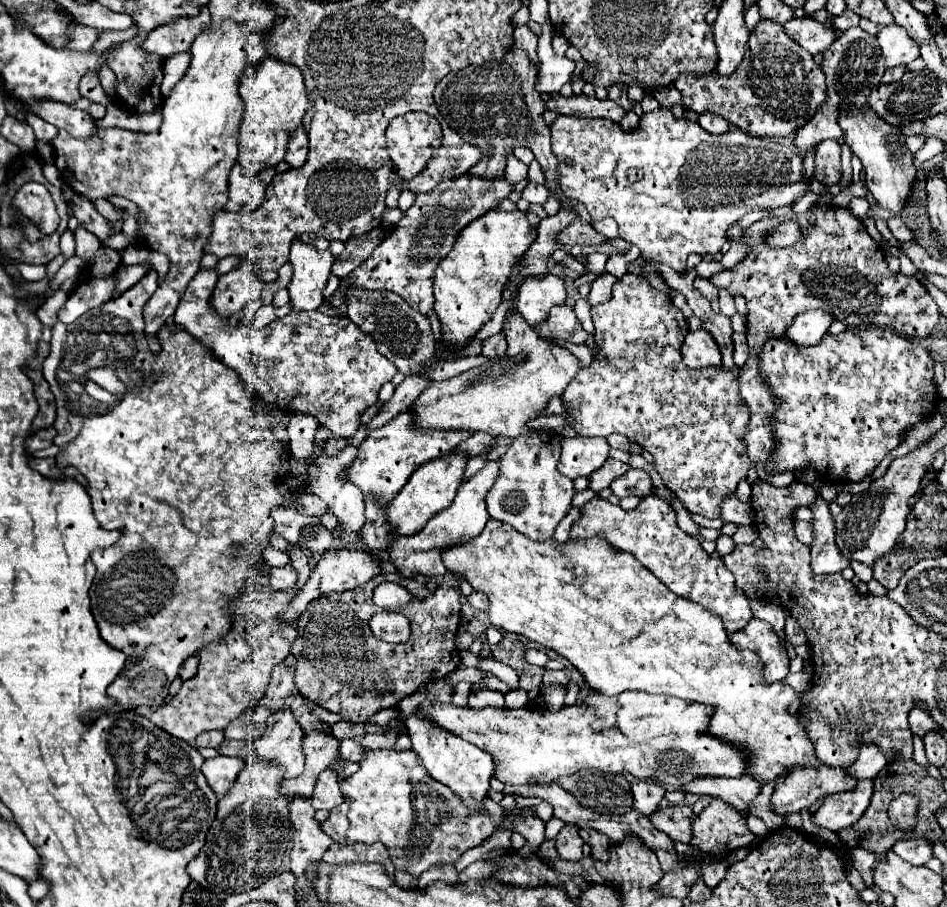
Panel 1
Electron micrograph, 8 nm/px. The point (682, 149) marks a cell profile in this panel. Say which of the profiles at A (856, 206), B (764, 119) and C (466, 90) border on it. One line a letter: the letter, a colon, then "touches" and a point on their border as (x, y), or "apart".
A: apart
B: touches (749, 134)
C: touches (558, 160)

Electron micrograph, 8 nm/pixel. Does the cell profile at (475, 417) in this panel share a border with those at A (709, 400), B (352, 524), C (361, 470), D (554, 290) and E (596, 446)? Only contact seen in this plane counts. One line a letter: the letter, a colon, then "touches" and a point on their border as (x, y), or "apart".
A: touches (570, 382)
B: apart
C: touches (433, 430)
D: touches (523, 318)
E: apart

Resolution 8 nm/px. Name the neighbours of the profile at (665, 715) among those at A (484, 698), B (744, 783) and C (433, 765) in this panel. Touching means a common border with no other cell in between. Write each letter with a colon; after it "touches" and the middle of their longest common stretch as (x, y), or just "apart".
A: touches (484, 707)
B: touches (714, 776)
C: touches (455, 735)

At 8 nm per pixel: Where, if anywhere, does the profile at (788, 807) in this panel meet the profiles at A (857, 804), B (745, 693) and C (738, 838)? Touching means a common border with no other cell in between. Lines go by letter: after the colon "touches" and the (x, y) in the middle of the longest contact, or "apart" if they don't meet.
A: touches (843, 791)
B: touches (807, 767)
C: apart

